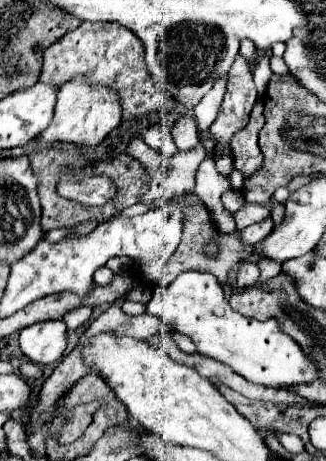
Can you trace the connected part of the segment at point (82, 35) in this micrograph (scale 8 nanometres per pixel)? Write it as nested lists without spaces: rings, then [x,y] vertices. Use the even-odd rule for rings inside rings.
[[[86,21],[46,49],[44,67],[40,73],[42,83],[54,85],[54,89],[58,89],[62,83],[68,83],[76,77],[84,77],[94,85],[104,85],[118,93],[122,105],[122,121],[118,129],[128,129],[132,119],[150,115],[150,93],[156,91],[156,83],[146,71],[142,41],[126,27],[118,23]]]

